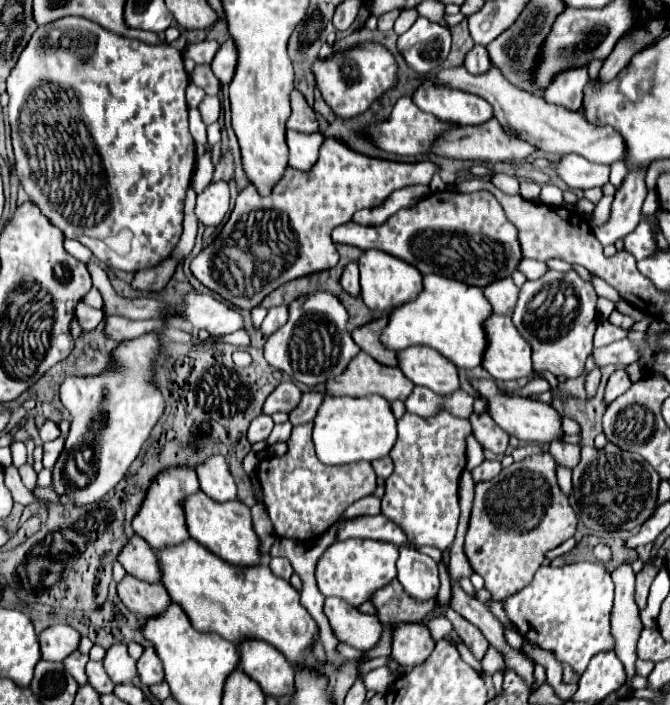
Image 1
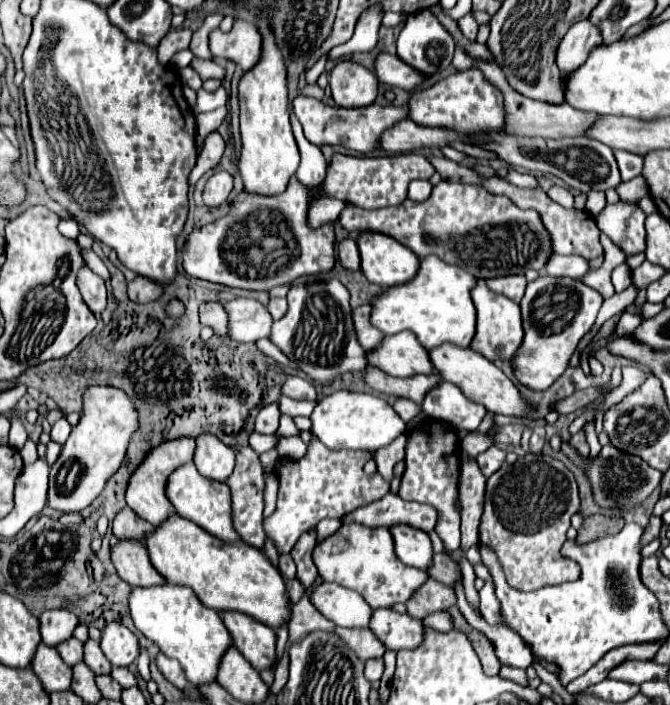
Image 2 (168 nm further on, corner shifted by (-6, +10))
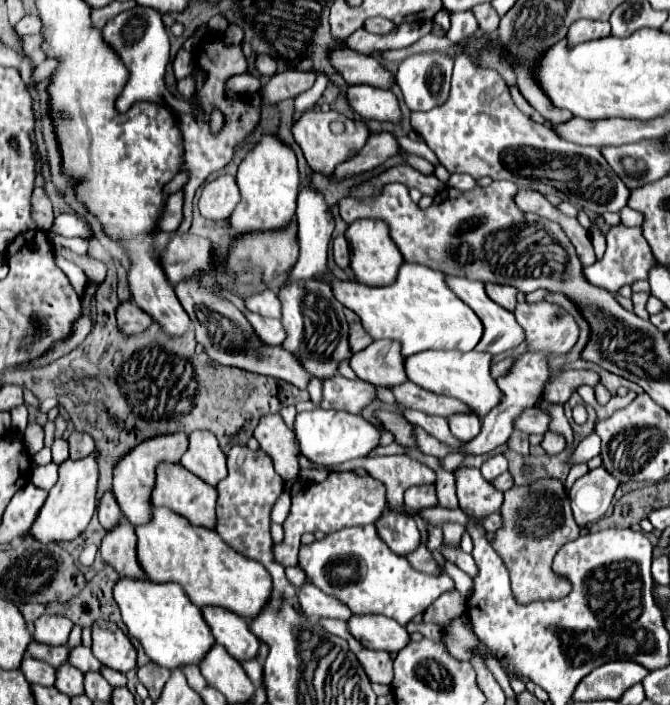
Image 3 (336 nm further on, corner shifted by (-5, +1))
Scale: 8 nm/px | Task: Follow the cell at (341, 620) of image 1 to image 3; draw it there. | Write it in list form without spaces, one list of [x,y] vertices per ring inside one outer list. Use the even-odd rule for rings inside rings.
[[[313,584],[301,586],[299,588],[299,602],[301,608],[307,616],[319,616],[319,618],[339,618],[343,622],[349,622],[349,618],[353,616],[353,612],[349,610],[349,606],[345,606],[345,602],[341,602],[339,598],[325,594],[323,590],[319,590]]]

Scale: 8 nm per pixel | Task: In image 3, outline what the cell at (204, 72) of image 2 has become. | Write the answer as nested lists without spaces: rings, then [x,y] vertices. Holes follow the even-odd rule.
[[[237,74],[227,80],[227,88],[235,94],[249,94],[249,92],[257,92],[259,80],[253,78],[251,74]]]

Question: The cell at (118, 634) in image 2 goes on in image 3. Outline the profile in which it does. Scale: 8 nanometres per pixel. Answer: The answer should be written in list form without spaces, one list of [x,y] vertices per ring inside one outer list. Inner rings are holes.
[[[93,624],[93,654],[105,666],[123,674],[137,664],[135,646],[117,626],[109,628],[107,624]]]

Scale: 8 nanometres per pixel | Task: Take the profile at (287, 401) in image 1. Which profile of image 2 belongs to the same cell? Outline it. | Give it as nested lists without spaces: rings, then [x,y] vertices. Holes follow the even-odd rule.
[[[292,375],[292,377],[288,377],[286,385],[282,387],[282,395],[294,397],[294,399],[308,397],[308,399],[314,401],[316,399],[316,389],[314,389],[314,385],[308,379],[298,377],[298,375]]]

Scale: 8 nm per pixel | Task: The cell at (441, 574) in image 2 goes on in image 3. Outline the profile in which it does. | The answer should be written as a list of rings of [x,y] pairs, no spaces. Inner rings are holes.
[[[421,546],[419,550],[415,550],[407,560],[409,560],[409,564],[411,564],[415,570],[419,570],[419,572],[423,572],[423,574],[431,574],[431,576],[441,574],[441,566],[437,564],[437,560],[433,558],[433,554],[431,554],[425,546]]]

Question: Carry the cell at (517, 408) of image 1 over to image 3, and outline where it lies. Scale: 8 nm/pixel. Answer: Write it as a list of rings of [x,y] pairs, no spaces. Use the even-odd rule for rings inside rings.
[[[425,350],[405,360],[407,378],[435,394],[453,396],[469,406],[473,414],[485,418],[503,398],[503,392],[491,376],[491,356],[485,352],[459,352],[459,350]]]

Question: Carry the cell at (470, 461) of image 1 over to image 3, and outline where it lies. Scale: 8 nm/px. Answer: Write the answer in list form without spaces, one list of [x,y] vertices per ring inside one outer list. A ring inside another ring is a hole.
[[[451,414],[451,416],[447,416],[447,422],[449,422],[453,436],[463,442],[473,440],[481,430],[479,428],[481,420],[475,414]]]

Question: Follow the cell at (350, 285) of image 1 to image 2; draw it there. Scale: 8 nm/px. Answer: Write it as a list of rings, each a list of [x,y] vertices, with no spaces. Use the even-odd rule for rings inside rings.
[[[346,237],[346,239],[342,239],[338,243],[338,259],[350,271],[358,271],[360,269],[360,253],[358,253],[358,245],[356,245],[354,239]]]

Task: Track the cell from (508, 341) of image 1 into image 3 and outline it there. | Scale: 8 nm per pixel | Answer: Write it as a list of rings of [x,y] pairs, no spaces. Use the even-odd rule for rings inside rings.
[[[447,276],[447,282],[449,282],[449,288],[479,316],[479,320],[481,320],[483,326],[485,326],[483,338],[481,338],[481,342],[475,346],[477,352],[489,352],[491,356],[499,356],[499,354],[509,352],[511,348],[517,348],[517,346],[525,340],[525,330],[517,324],[517,320],[513,318],[513,312],[509,312],[509,310],[501,308],[499,304],[495,304],[495,302],[487,296],[483,282],[469,282],[467,278],[457,278],[457,276]]]

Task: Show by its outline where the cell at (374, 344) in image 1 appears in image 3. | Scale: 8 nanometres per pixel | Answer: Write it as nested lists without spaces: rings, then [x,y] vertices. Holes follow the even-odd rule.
[[[345,310],[345,316],[347,316],[347,322],[349,322],[349,346],[351,346],[351,350],[353,352],[365,350],[373,342],[373,338],[363,330],[361,320],[355,312]]]

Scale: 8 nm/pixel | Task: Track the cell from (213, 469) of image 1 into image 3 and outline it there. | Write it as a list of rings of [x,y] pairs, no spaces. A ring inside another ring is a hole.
[[[197,430],[189,436],[189,450],[181,464],[211,486],[217,486],[227,476],[227,458],[217,438],[207,430]]]

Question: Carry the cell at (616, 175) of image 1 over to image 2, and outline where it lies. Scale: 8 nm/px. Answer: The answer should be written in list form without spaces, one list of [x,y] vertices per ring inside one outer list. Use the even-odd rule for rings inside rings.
[[[614,149],[614,157],[616,157],[618,167],[620,167],[622,181],[630,181],[630,179],[634,179],[634,177],[638,177],[642,173],[642,163],[644,163],[642,155]]]

